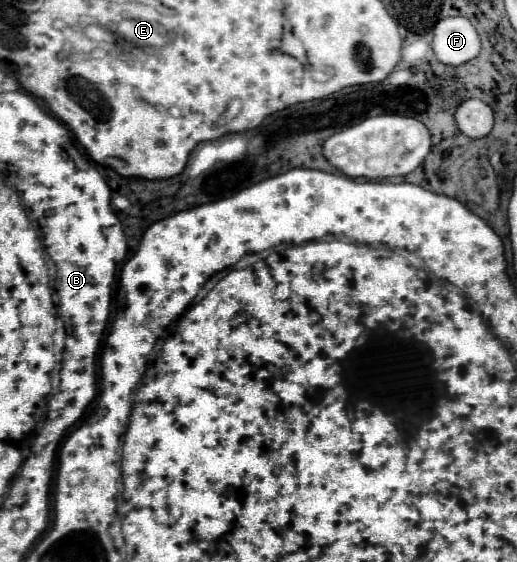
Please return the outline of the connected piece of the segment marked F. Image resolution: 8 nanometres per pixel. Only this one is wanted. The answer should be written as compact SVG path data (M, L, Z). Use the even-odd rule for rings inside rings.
M447 17L433 31L433 51L445 65L463 65L481 51L479 33L465 17Z

